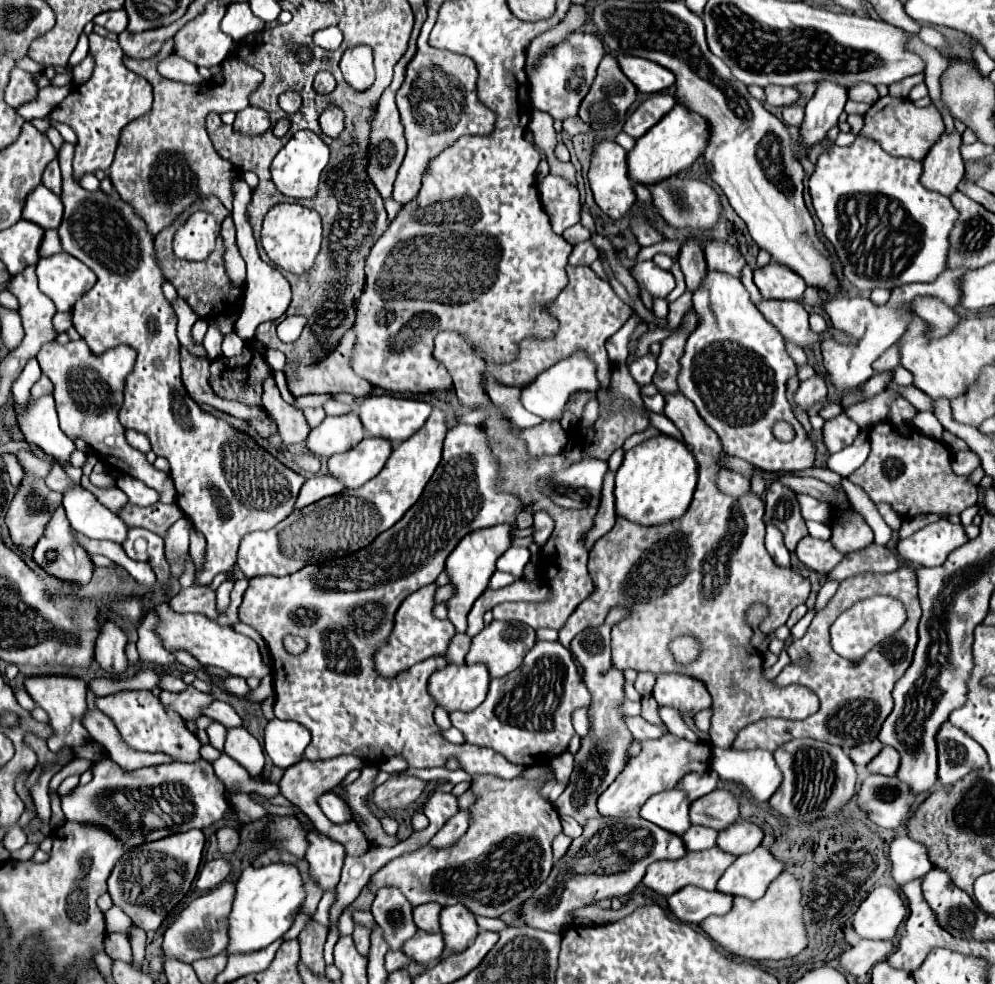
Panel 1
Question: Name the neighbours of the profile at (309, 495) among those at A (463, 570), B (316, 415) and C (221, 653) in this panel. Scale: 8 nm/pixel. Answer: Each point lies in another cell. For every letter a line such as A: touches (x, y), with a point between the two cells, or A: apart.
A: apart
B: apart
C: apart

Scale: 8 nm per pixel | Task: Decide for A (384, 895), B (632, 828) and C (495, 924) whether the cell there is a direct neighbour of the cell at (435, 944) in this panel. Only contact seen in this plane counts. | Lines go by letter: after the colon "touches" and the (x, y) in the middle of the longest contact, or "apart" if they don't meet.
A: touches (408, 939)
B: apart
C: apart

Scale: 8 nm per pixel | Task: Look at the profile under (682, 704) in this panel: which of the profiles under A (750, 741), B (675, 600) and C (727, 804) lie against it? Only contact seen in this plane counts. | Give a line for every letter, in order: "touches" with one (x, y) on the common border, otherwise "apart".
A: apart
B: touches (693, 677)
C: apart

